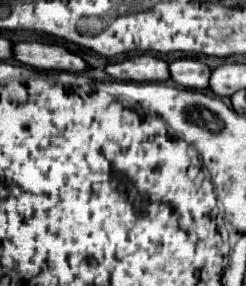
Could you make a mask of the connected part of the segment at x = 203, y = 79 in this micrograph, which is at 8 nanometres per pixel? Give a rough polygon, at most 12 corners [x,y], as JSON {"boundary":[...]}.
{"boundary":[[197,59],[169,65],[171,79],[189,89],[209,89],[211,69]]}

